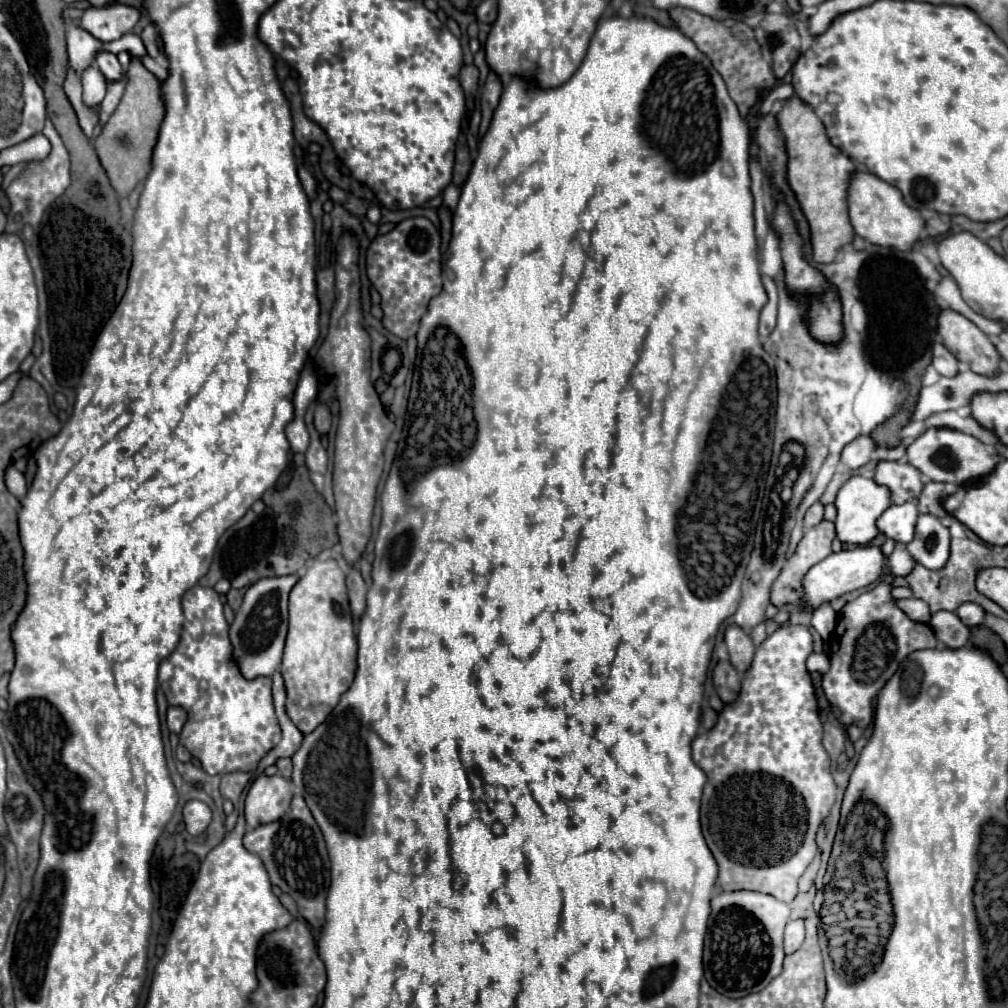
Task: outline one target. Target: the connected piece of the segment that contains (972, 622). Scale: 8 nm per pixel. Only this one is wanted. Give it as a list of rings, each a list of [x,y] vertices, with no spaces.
[[[963,603],[959,609],[957,609],[957,615],[961,617],[961,621],[969,627],[975,627],[975,625],[981,625],[983,623],[983,617],[985,617],[985,611],[983,607],[979,607],[977,603]]]

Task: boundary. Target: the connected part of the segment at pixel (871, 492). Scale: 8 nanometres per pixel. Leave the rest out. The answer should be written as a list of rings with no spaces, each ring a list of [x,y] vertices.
[[[855,475],[851,477],[841,489],[839,495],[835,499],[835,507],[837,507],[837,537],[843,543],[851,543],[851,545],[867,545],[869,541],[873,541],[879,535],[877,529],[877,519],[881,517],[881,513],[891,505],[891,497],[889,497],[889,489],[885,489],[885,485],[877,485],[873,479],[863,477],[863,475]]]

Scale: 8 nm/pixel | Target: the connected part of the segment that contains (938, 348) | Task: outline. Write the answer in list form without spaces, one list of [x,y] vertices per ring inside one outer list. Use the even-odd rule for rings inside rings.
[[[941,343],[933,345],[933,363],[931,365],[945,377],[955,377],[959,373],[959,361]]]

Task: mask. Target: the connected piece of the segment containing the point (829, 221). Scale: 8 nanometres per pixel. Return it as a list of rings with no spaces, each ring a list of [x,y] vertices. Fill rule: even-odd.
[[[793,95],[777,113],[777,121],[787,139],[789,185],[795,191],[797,201],[801,203],[801,209],[811,225],[813,257],[817,263],[831,263],[837,251],[855,237],[847,209],[847,189],[853,173],[857,171],[855,163],[829,141],[821,119],[815,115],[811,105],[805,105],[805,101],[801,101],[797,95]]]

